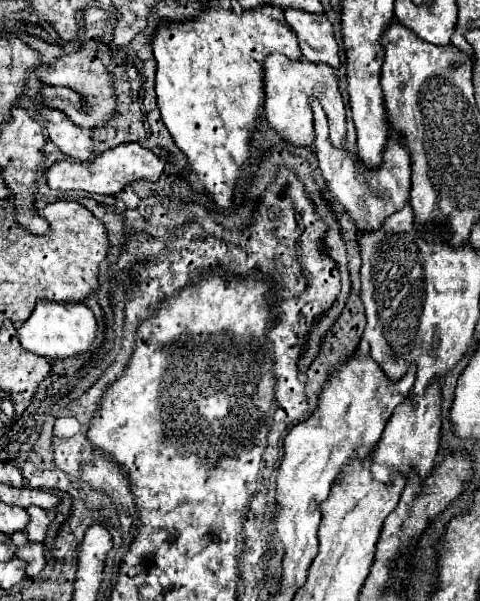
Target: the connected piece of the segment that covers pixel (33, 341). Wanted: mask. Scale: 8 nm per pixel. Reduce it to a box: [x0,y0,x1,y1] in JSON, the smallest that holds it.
[16,300,96,360]

